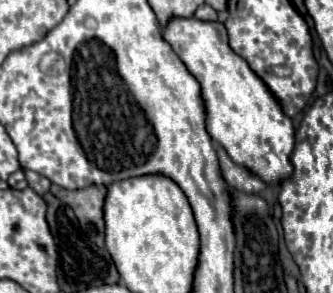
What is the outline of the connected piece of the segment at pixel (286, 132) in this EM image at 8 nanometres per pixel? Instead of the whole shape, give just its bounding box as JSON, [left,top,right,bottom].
[162,17,294,183]

